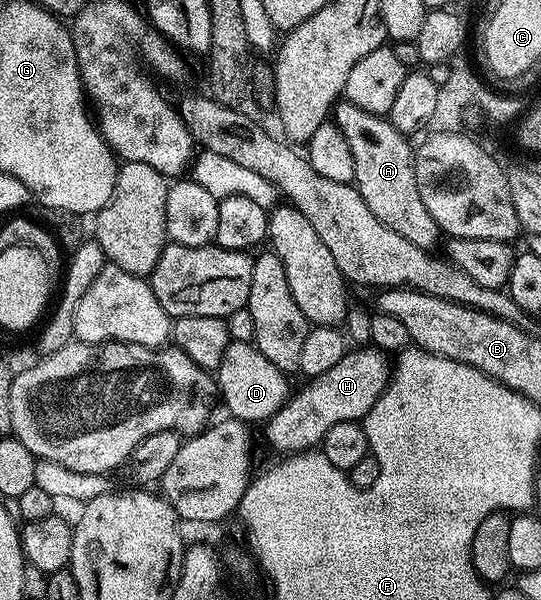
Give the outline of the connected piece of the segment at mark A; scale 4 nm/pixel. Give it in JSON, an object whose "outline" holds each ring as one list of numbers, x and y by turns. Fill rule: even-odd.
{"outline":[[341,101,332,108,332,122,347,137,347,145,351,145,351,158,355,161,355,177,353,183,357,192,367,201,367,209,387,225,387,229,395,229,399,237,407,237,411,245,419,245,433,249,439,236,439,228,435,217,427,213,427,205,423,205,423,197,419,197,419,185,415,181,413,168,414,148,409,148,410,140,389,124,388,118,367,113,367,109,359,109,359,105]]}

